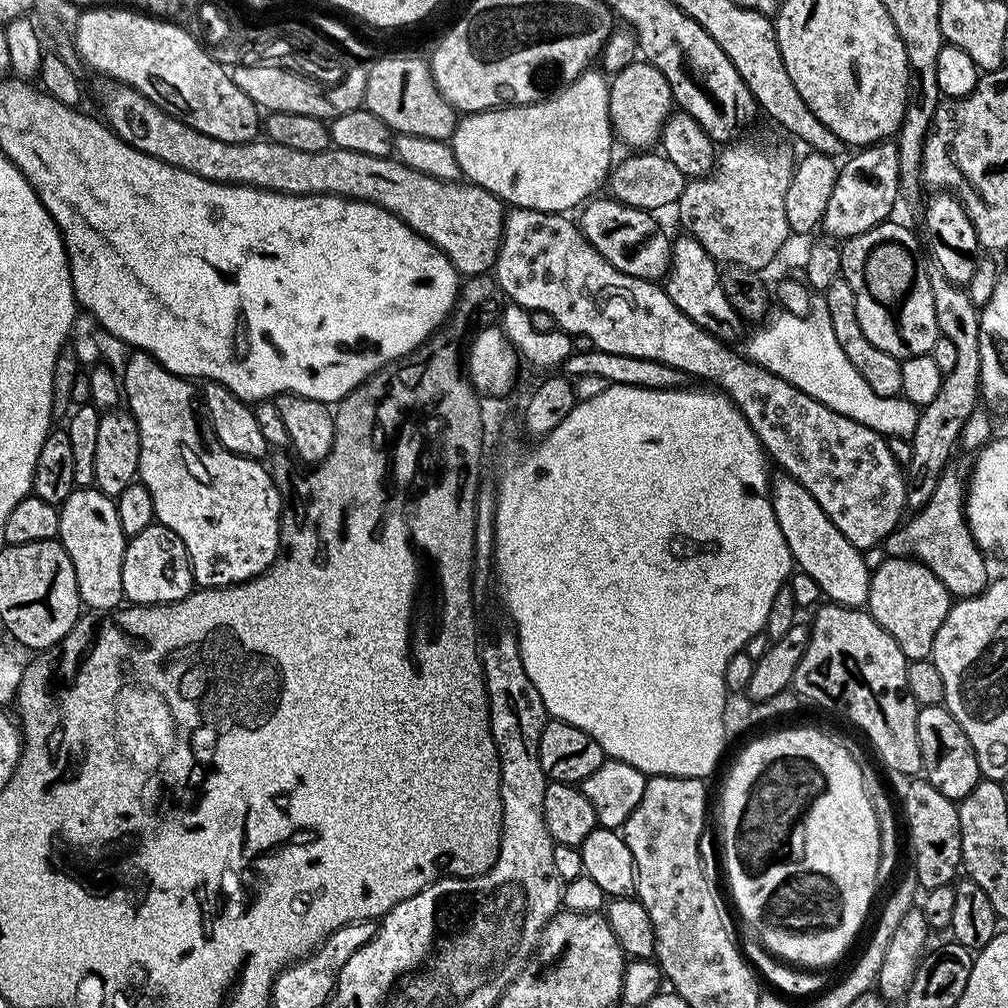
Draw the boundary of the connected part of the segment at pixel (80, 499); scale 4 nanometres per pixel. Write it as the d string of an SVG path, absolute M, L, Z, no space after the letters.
M95 486L91 488L76 488L59 505L60 509L60 545L70 554L70 562L74 562L74 574L78 578L78 594L81 605L93 613L107 613L121 607L124 600L122 590L122 558L126 537L122 530L122 522L118 522L118 510L115 499L99 491Z

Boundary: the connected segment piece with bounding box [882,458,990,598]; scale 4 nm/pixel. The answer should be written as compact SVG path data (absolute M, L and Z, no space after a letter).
M959 458L949 460L944 473L938 478L938 486L934 486L934 494L930 494L930 502L915 509L912 517L909 515L882 545L888 556L913 556L921 560L944 583L948 593L956 598L977 596L990 583L985 553L974 542L968 529L968 519L964 516L969 475L969 461Z

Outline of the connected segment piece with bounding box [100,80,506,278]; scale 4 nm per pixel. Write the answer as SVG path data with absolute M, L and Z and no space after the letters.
M112 80L102 82L104 83L100 86L100 100L105 123L117 137L126 141L132 148L150 154L151 157L158 158L170 166L181 168L190 174L198 174L219 184L246 184L265 188L267 192L287 192L290 196L346 196L354 200L364 200L367 204L379 204L381 208L394 214L403 224L410 225L417 234L440 249L454 265L457 273L464 278L483 277L483 272L487 268L489 271L496 263L500 239L504 233L506 208L496 199L493 192L488 192L485 188L471 182L460 184L461 182L456 180L439 180L413 168L407 168L399 160L388 156L371 157L370 154L351 152L333 146L318 154L306 154L306 150L290 150L290 146L278 146L267 138L227 144L192 129L130 86Z

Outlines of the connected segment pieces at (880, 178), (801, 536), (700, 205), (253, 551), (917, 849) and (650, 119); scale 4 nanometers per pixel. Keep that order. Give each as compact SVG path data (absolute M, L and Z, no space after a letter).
M890 140L880 141L855 152L858 153L852 157L849 155L839 165L833 194L826 205L822 228L829 232L829 237L857 236L885 223L891 217L889 215L893 212L896 202L900 200L898 152L895 143Z
M787 474L779 475L773 475L770 480L774 518L778 518L782 538L786 538L786 546L790 546L795 567L814 578L821 593L831 603L840 604L843 608L863 609L868 602L870 579L865 553L847 540L842 530L834 526L834 522L798 481Z
M764 132L757 140L746 144L729 143L724 148L725 152L715 157L711 172L689 179L684 185L678 201L680 220L688 227L685 228L687 235L696 239L717 262L763 270L790 239L786 220L786 192L797 165L798 153L792 149L793 141L787 135L776 132Z
M136 350L131 355L132 357L124 364L124 374L122 372L122 392L126 397L126 408L136 420L138 434L141 438L138 480L139 483L146 486L146 490L150 490L156 520L168 527L174 534L178 534L182 546L186 546L186 554L190 558L190 566L192 567L192 579L199 587L229 588L231 584L241 584L247 580L253 580L256 576L260 576L265 572L280 554L280 510L282 501L280 490L276 487L276 481L273 480L271 471L259 459L231 453L230 450L224 449L217 442L212 442L211 445L204 444L204 436L200 433L200 424L196 421L196 408L192 405L192 388L188 385L191 383L183 376L175 376L174 373L168 372L148 352Z
M912 778L905 784L908 785L904 788L902 820L908 823L908 844L912 847L911 871L917 885L927 890L952 884L961 875L963 858L957 801L946 798L942 790L934 790L932 783L923 778Z
M645 62L632 63L621 72L615 73L611 77L608 89L608 113L612 119L614 136L617 141L629 144L632 150L648 150L659 141L660 131L664 129L664 123L674 111L674 101L672 98L671 84L663 76L662 71L655 66Z

